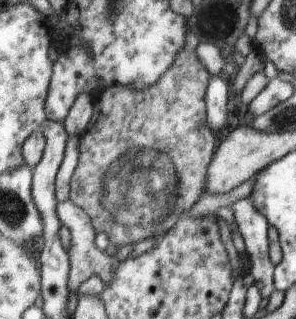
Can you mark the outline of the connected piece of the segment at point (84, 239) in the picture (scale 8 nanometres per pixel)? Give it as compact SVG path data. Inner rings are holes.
M67 199L65 202L58 203L57 208L55 208L55 212L57 212L59 222L61 222L63 226L66 226L71 234L70 248L68 250L69 278L67 280L69 296L72 293L77 294L81 283L88 280L91 276L99 277L105 286L107 286L107 284L111 284L111 280L113 280L113 270L117 268L117 264L119 264L119 262L123 262L123 260L131 255L133 246L131 244L123 246L116 250L115 254L113 254L111 250L101 252L94 243L96 234L91 218L89 218L81 208L75 206L72 200Z

